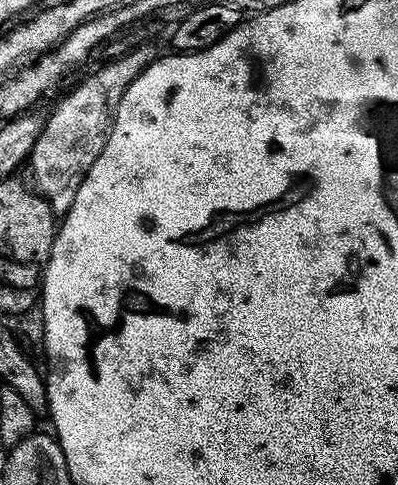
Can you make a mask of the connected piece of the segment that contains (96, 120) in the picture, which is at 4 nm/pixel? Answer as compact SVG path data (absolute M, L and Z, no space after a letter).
M136 43L128 52L123 53L122 56L108 59L106 61L108 64L101 65L96 72L85 77L52 110L51 117L49 115L46 117L41 134L37 138L29 157L29 169L31 168L29 180L34 191L47 200L54 213L66 214L73 206L73 198L77 198L77 190L81 190L81 182L85 182L85 174L89 174L93 162L97 162L97 158L105 146L107 135L111 132L111 123L115 121L115 111L125 94L125 90L129 90L133 78L137 78L137 74L145 71L156 58L157 51L155 52L153 45Z

